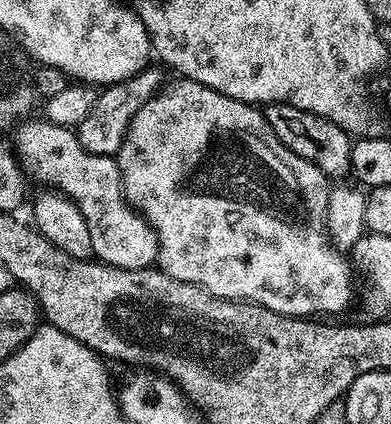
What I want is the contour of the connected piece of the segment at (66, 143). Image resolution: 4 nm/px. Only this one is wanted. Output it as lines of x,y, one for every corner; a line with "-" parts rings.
49,121
30,123
18,131
17,152
25,166
42,179
48,179
63,191
84,213
88,233
92,233
92,249
101,262
120,269
153,268
158,261
158,234
145,216
130,206
122,189
122,173
117,158
88,153
80,145
77,134
69,127

